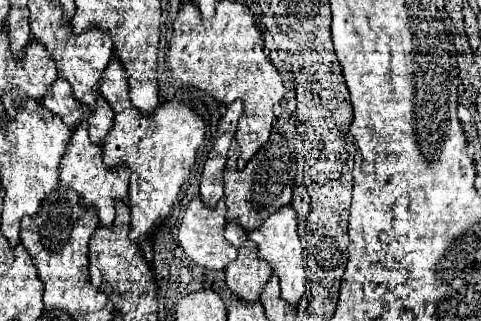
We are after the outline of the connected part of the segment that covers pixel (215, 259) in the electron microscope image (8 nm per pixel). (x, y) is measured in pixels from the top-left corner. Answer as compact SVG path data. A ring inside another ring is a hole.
M194 196L186 208L186 214L182 218L182 224L178 228L178 242L184 248L184 252L202 268L210 270L224 270L234 258L236 248L224 238L224 224L226 224L226 206L224 200L216 204L216 208L206 208L200 200L200 196Z

